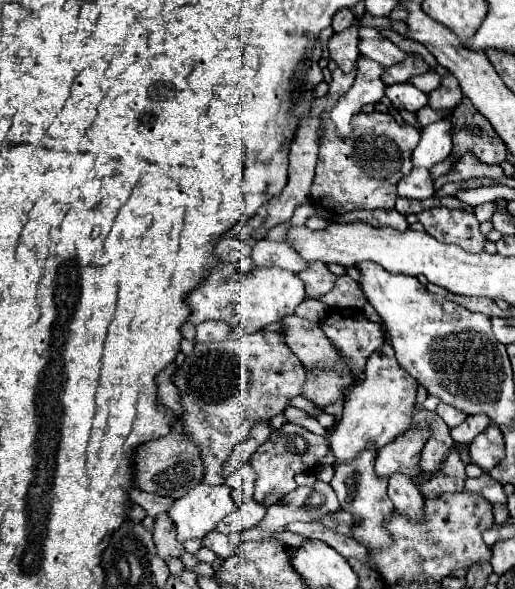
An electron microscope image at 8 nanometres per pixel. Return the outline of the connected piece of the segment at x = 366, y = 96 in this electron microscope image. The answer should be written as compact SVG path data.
M361 56L357 60L357 74L353 86L337 100L331 112L323 114L323 120L333 120L337 132L341 136L347 136L351 132L351 118L361 110L361 106L365 102L379 102L383 98L385 86L381 74L383 66Z

